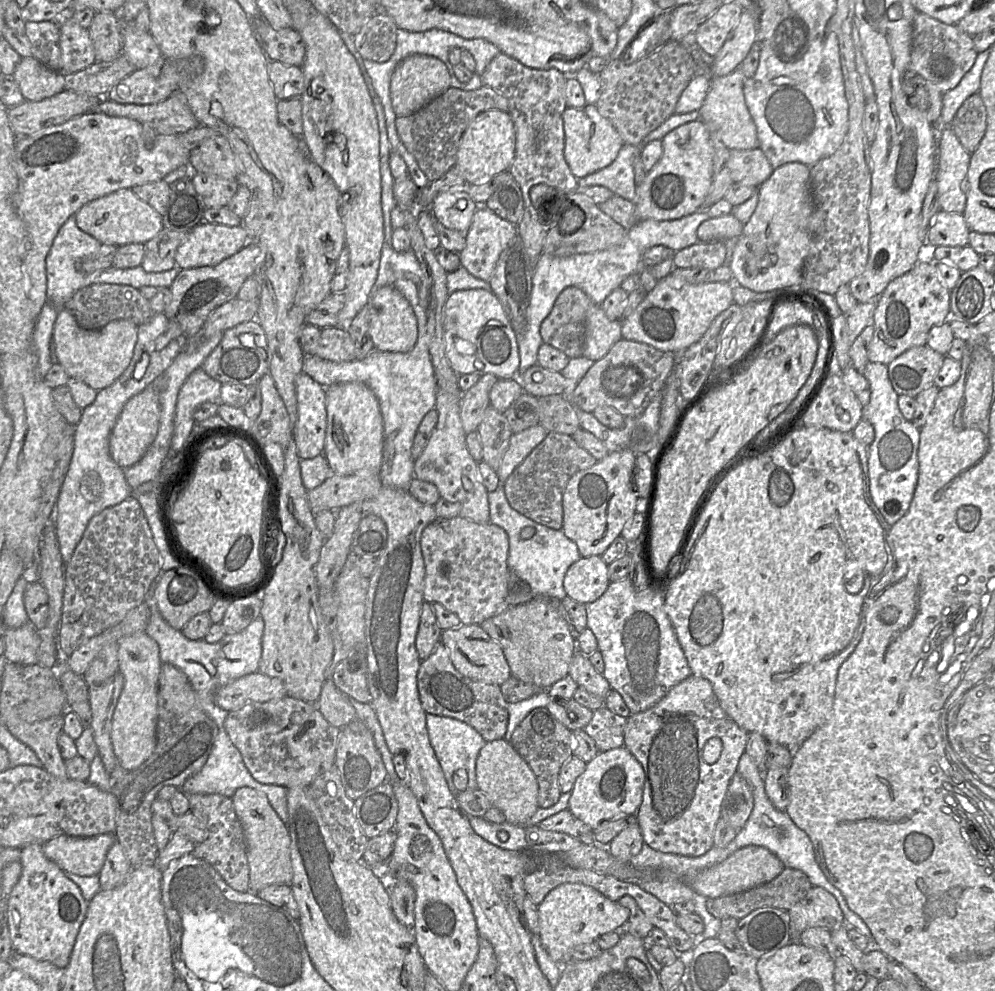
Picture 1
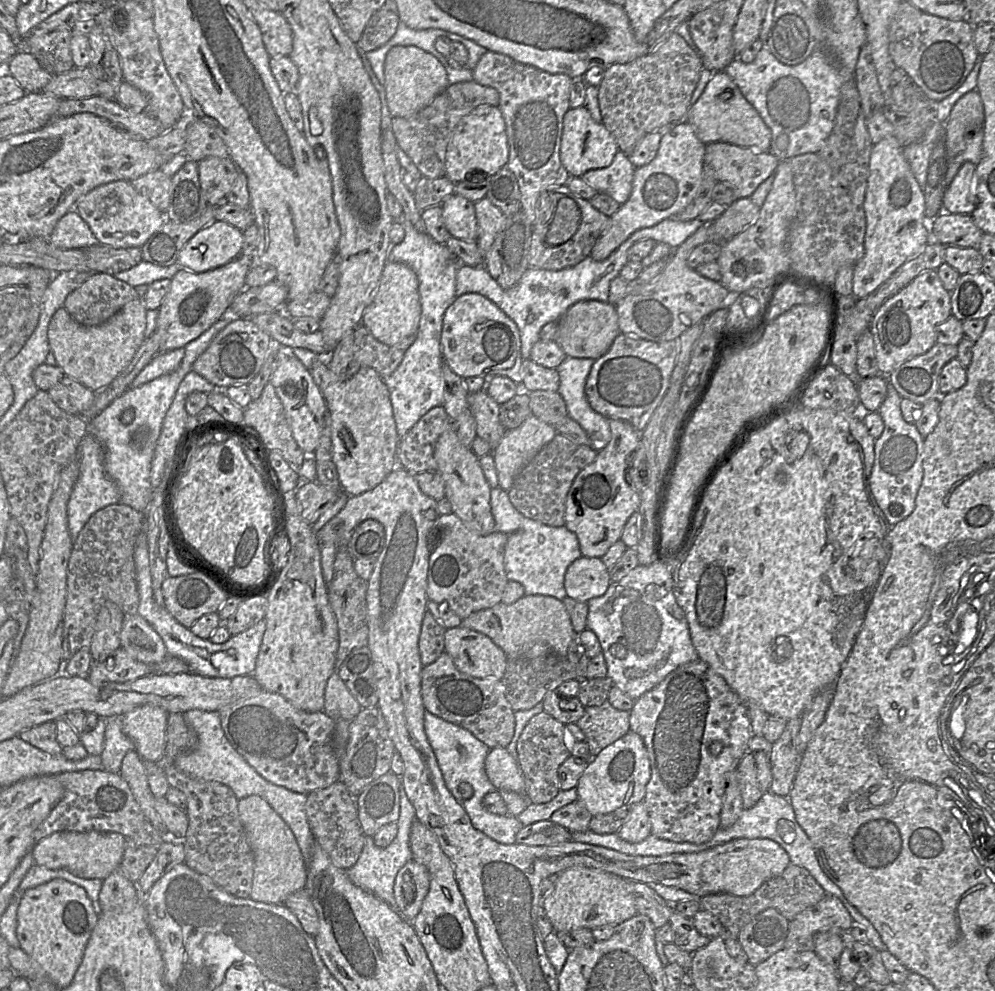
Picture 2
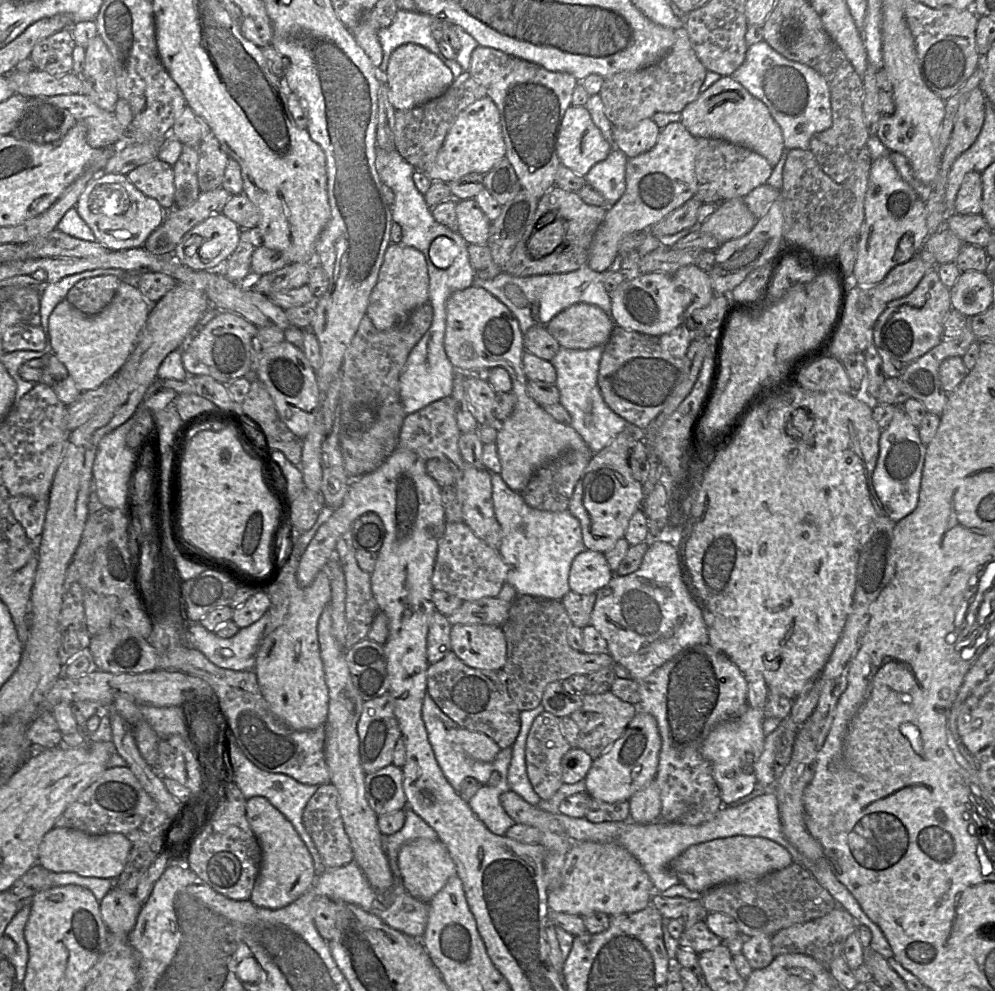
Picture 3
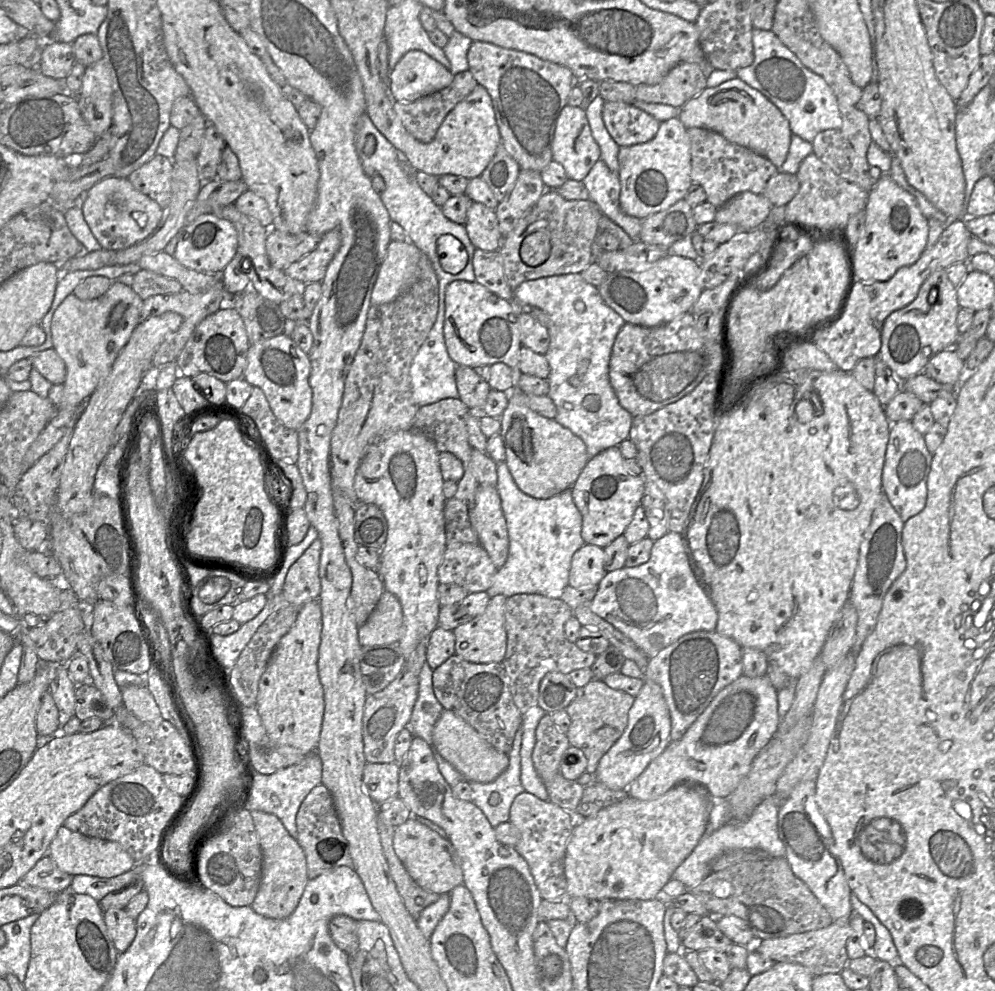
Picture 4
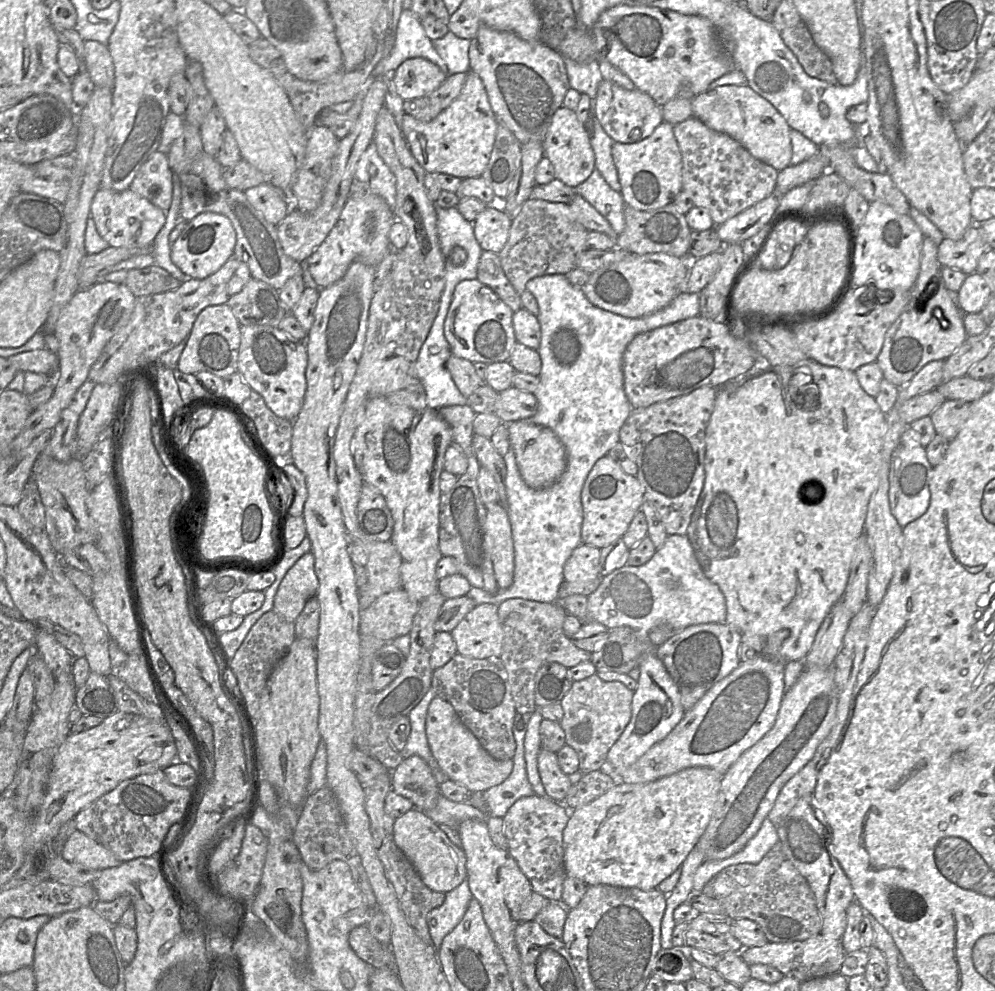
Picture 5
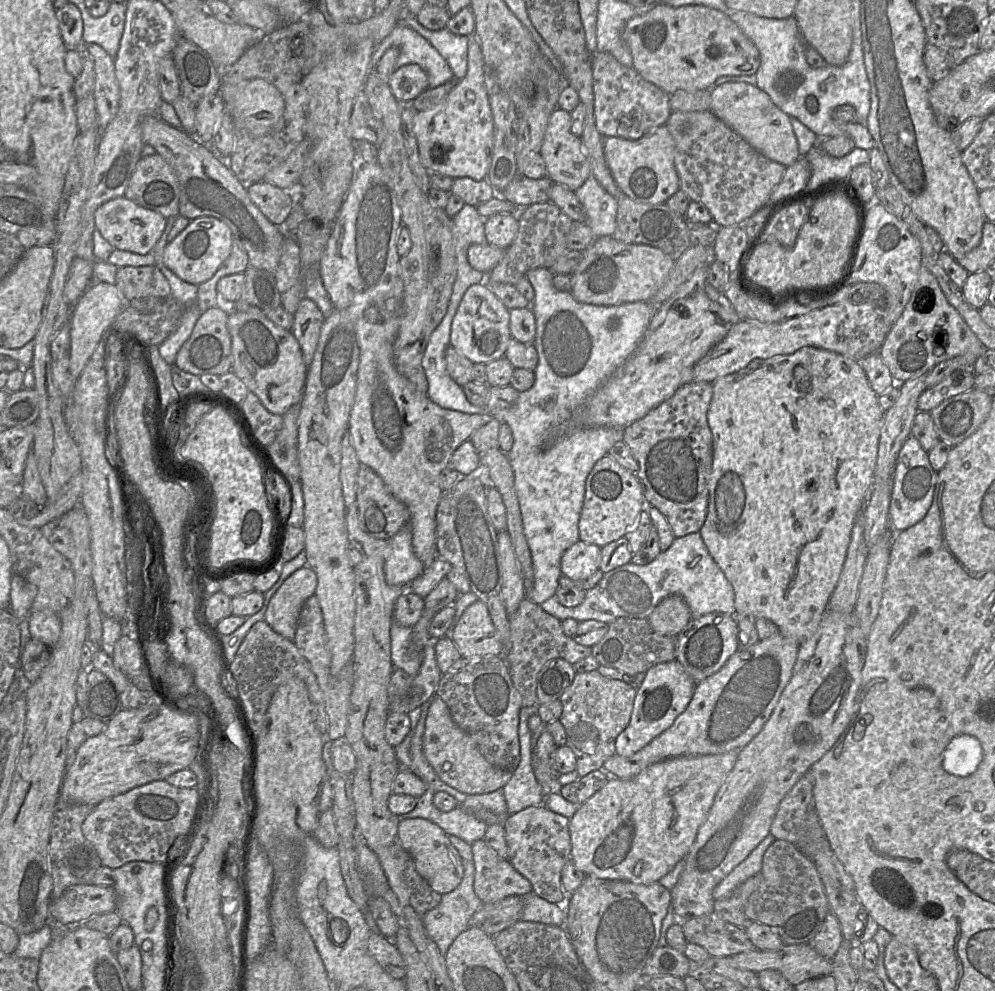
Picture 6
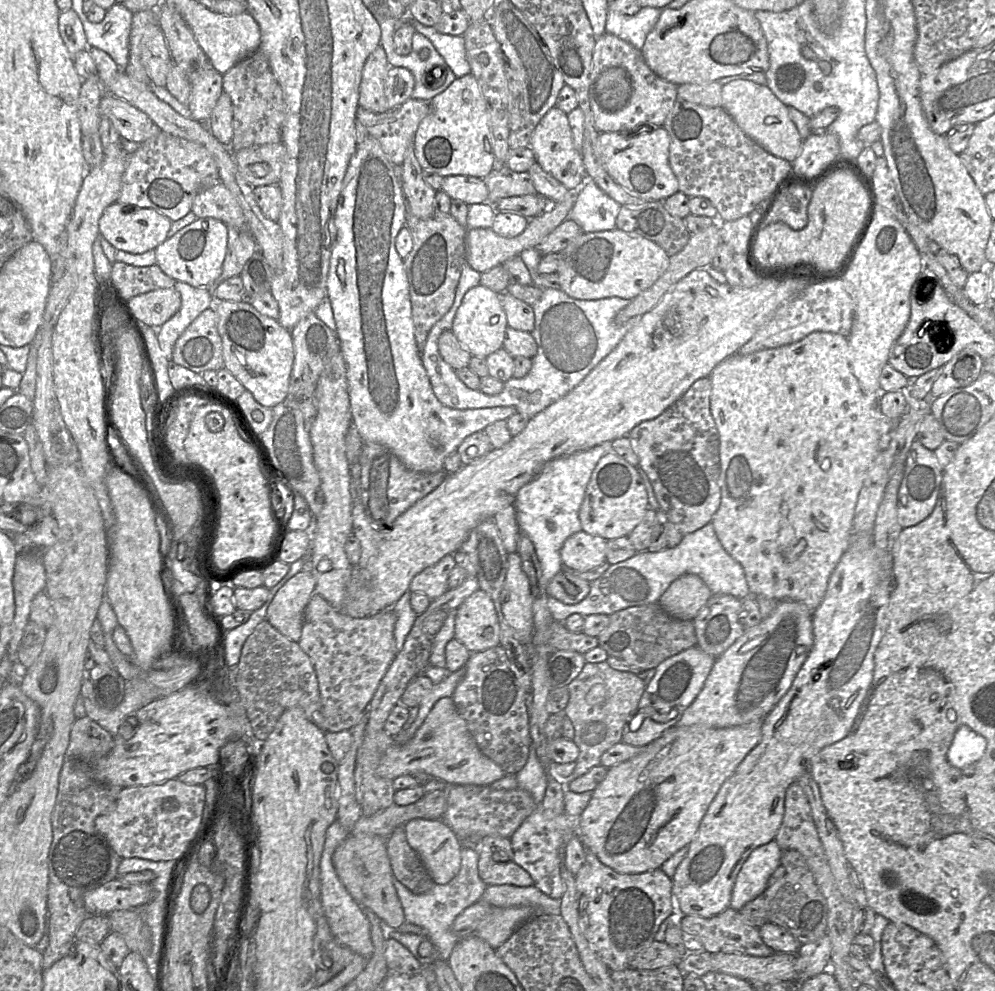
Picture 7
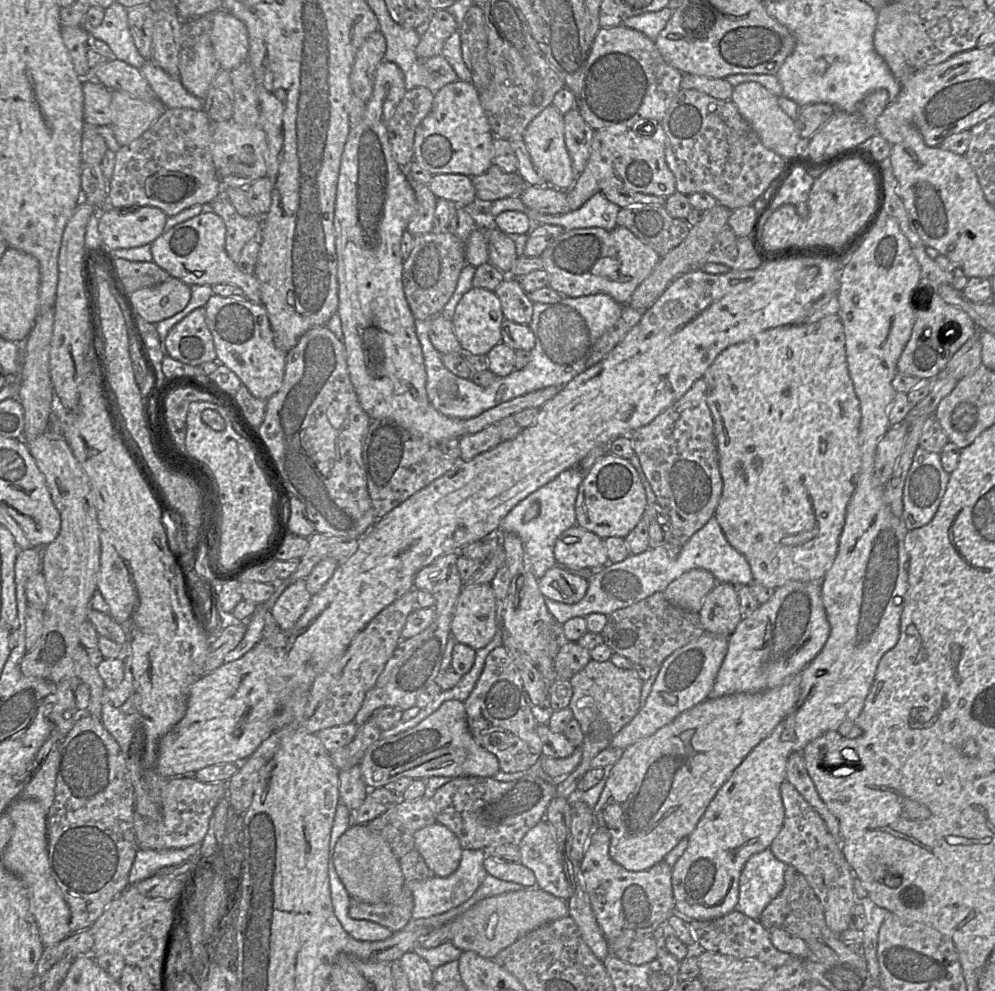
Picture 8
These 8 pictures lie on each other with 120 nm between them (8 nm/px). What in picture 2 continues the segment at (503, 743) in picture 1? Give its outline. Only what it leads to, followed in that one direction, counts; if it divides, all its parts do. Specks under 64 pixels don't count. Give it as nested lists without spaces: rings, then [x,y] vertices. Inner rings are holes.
[[[506,748],[490,749],[485,759],[485,772],[496,791],[526,795],[526,784],[518,761]]]

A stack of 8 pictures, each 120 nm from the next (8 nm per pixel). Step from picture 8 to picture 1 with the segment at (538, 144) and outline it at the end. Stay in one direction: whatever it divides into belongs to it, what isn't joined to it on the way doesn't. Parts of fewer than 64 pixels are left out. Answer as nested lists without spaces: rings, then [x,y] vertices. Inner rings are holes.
[[[596,105],[582,108],[567,107],[562,115],[564,129],[564,158],[571,173],[580,179],[610,165],[617,157],[624,142],[612,123],[603,117]]]

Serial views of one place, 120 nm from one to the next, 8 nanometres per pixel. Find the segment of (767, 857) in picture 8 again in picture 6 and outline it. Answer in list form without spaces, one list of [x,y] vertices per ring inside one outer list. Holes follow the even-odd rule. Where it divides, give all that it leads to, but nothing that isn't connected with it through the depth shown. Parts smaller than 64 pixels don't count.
[[[768,834],[749,856],[740,862],[723,880],[714,888],[715,900],[730,896],[748,878],[758,874],[763,865],[763,856],[775,837]]]

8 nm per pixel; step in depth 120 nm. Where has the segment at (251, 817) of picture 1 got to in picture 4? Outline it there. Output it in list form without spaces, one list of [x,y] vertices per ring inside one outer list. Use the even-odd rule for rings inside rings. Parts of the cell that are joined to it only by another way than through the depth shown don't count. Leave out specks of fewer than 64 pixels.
[[[262,811],[250,812],[262,852],[261,880],[251,907],[262,916],[284,919],[296,909],[309,880],[306,856],[297,840],[289,834],[277,816]]]

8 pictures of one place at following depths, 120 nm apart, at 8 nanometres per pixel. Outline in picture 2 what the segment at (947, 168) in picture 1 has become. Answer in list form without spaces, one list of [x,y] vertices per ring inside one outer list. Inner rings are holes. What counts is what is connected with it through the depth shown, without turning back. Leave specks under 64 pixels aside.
[[[965,162],[946,188],[943,197],[943,211],[971,215],[977,201],[975,198],[974,177],[976,165]]]

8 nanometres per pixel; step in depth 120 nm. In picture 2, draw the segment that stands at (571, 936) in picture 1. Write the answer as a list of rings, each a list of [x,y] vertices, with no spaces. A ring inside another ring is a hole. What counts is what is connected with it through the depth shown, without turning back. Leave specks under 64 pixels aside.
[[[573,867],[559,873],[553,890],[543,899],[543,907],[555,933],[616,926],[637,915],[635,894],[624,889],[625,880],[615,874],[586,867]]]

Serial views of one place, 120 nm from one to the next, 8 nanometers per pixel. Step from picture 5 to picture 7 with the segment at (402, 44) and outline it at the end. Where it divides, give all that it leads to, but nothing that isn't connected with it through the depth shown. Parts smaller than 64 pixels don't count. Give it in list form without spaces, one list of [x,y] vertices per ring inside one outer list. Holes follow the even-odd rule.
[[[385,17],[384,19],[381,19],[381,21],[378,21],[381,28],[381,39],[379,45],[383,47],[390,67],[407,68],[414,75],[415,86],[412,97],[430,102],[436,95],[447,89],[449,85],[456,79],[456,76],[447,65],[443,57],[438,53],[432,42],[427,37],[418,32],[415,32],[412,36],[411,52],[408,55],[397,54],[395,51],[393,37],[397,28],[398,20],[401,19]],[[423,49],[429,51],[429,57],[427,60],[422,60],[420,57],[420,52]]]

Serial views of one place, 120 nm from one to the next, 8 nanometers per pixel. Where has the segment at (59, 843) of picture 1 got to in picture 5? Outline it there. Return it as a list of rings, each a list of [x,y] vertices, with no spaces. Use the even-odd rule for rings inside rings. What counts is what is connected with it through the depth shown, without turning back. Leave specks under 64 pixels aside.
[[[78,830],[66,840],[61,857],[68,863],[84,865],[94,870],[117,867],[122,863],[110,850]]]

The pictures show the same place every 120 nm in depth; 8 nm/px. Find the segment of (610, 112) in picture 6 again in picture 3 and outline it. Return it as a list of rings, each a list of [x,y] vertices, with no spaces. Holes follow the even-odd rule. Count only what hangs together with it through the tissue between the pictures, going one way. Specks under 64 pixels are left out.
[[[650,118],[640,121],[630,129],[613,127],[614,145],[628,158],[633,158],[651,150],[655,146],[660,130]]]

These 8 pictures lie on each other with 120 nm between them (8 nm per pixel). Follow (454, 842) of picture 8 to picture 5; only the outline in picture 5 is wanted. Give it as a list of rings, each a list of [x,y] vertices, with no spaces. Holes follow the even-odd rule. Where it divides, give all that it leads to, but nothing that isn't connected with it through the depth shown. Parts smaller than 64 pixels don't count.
[[[413,808],[395,820],[394,841],[424,884],[433,891],[450,892],[467,877],[466,857],[462,848],[453,844],[439,825],[419,809]]]

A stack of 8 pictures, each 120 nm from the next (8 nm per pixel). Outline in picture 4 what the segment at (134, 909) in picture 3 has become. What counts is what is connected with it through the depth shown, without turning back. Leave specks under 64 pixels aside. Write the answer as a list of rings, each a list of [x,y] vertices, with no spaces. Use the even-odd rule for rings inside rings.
[[[112,908],[103,911],[108,934],[119,953],[125,952],[136,936],[136,920],[130,917],[125,908]]]

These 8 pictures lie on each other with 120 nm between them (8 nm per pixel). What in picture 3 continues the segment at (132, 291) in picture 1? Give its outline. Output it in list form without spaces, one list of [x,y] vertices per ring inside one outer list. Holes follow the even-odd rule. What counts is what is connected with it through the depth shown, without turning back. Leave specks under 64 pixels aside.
[[[113,275],[85,278],[67,293],[66,300],[86,315],[96,315],[112,301],[121,280]]]

